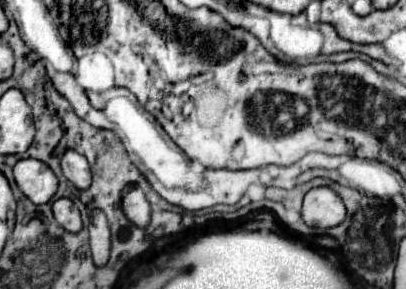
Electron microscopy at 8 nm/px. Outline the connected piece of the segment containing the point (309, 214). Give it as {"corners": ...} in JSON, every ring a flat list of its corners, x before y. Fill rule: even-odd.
{"corners":[[314,188,304,196,302,220,314,228,334,228,346,218,342,198,330,188]]}

